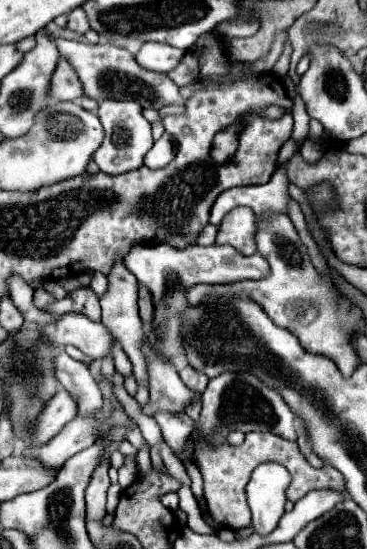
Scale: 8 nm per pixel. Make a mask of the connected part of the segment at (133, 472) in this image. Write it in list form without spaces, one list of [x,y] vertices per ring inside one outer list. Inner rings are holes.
[[[125,458],[123,466],[118,470],[118,483],[126,489],[135,481],[137,475],[137,463],[131,458]]]

